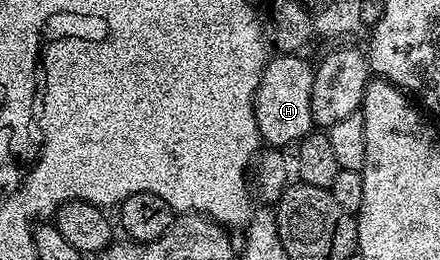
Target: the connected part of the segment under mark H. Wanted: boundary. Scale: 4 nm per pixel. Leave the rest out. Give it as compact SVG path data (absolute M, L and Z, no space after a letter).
M286 54L290 56L274 56L271 55L266 61L264 70L260 74L260 86L256 86L256 94L254 95L254 113L256 114L256 126L258 127L259 137L263 141L266 140L271 149L285 149L285 144L290 146L297 145L299 140L310 135L315 127L312 118L312 78L314 77L314 68L304 57L298 56L302 54Z

